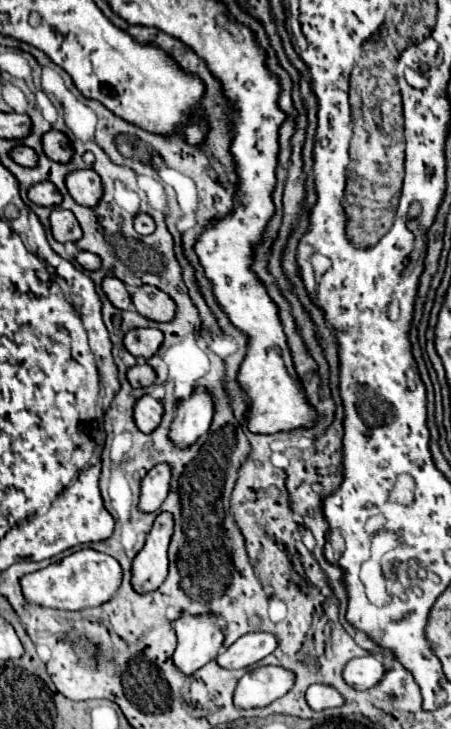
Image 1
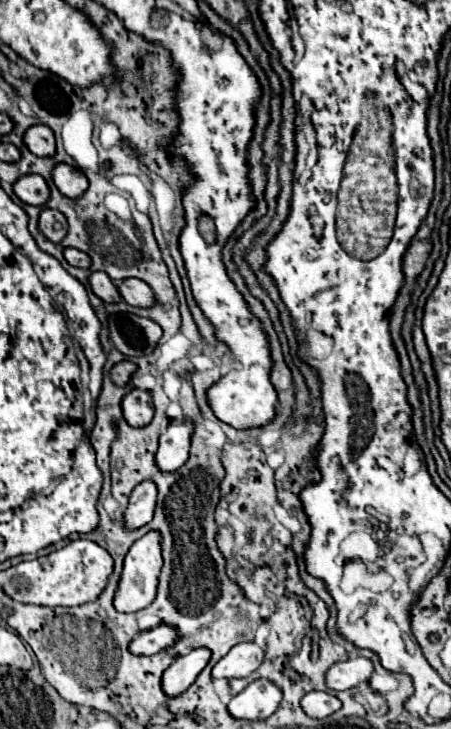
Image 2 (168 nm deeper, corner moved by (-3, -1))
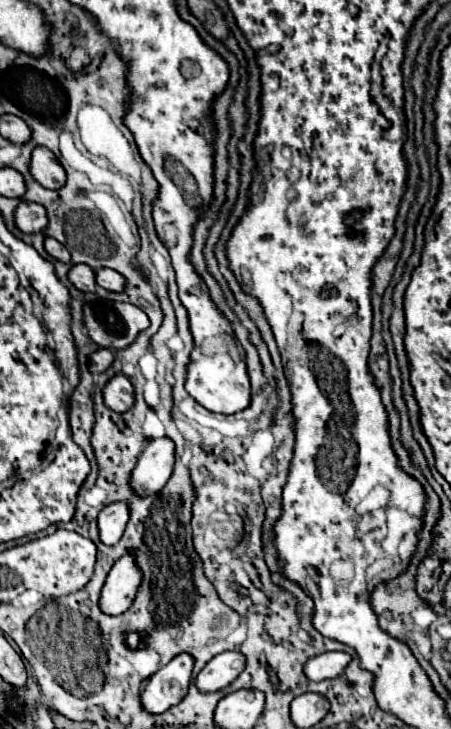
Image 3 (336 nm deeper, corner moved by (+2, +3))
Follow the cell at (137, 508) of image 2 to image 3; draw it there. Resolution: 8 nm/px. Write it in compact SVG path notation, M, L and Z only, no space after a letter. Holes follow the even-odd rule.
M123 501L111 503L99 513L97 521L99 521L101 541L105 545L115 545L125 533L125 525L129 521L129 505L125 505Z

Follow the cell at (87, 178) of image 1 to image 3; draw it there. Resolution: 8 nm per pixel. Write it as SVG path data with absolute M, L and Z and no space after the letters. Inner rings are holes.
M37 147L33 151L33 155L31 155L31 173L47 189L61 189L67 181L67 173L65 173L63 165L45 147Z

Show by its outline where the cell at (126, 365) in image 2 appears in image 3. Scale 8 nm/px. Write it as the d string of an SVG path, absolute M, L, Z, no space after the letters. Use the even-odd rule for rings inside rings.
M99 349L99 351L95 351L95 353L91 355L89 371L91 371L93 375L103 373L107 367L111 367L111 365L113 365L113 361L115 361L113 351L109 351L109 349Z

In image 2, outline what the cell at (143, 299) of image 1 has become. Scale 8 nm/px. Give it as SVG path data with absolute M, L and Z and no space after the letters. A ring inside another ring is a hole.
M126 279L118 285L118 291L122 299L132 307L146 307L154 305L154 293L150 293L150 287L144 281L138 279Z

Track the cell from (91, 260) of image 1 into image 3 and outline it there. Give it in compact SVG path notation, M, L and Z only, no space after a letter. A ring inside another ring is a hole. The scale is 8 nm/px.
M47 237L47 239L45 239L45 249L47 249L47 253L49 253L51 257L55 257L57 261L69 263L69 251L67 251L67 249L57 241L57 239Z

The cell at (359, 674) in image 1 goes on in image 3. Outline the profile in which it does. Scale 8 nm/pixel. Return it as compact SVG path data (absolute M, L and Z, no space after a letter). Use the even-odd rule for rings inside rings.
M321 653L313 659L307 661L305 665L305 675L309 677L309 681L325 681L325 679L333 679L343 675L343 671L347 669L347 665L351 663L351 655L349 653Z

